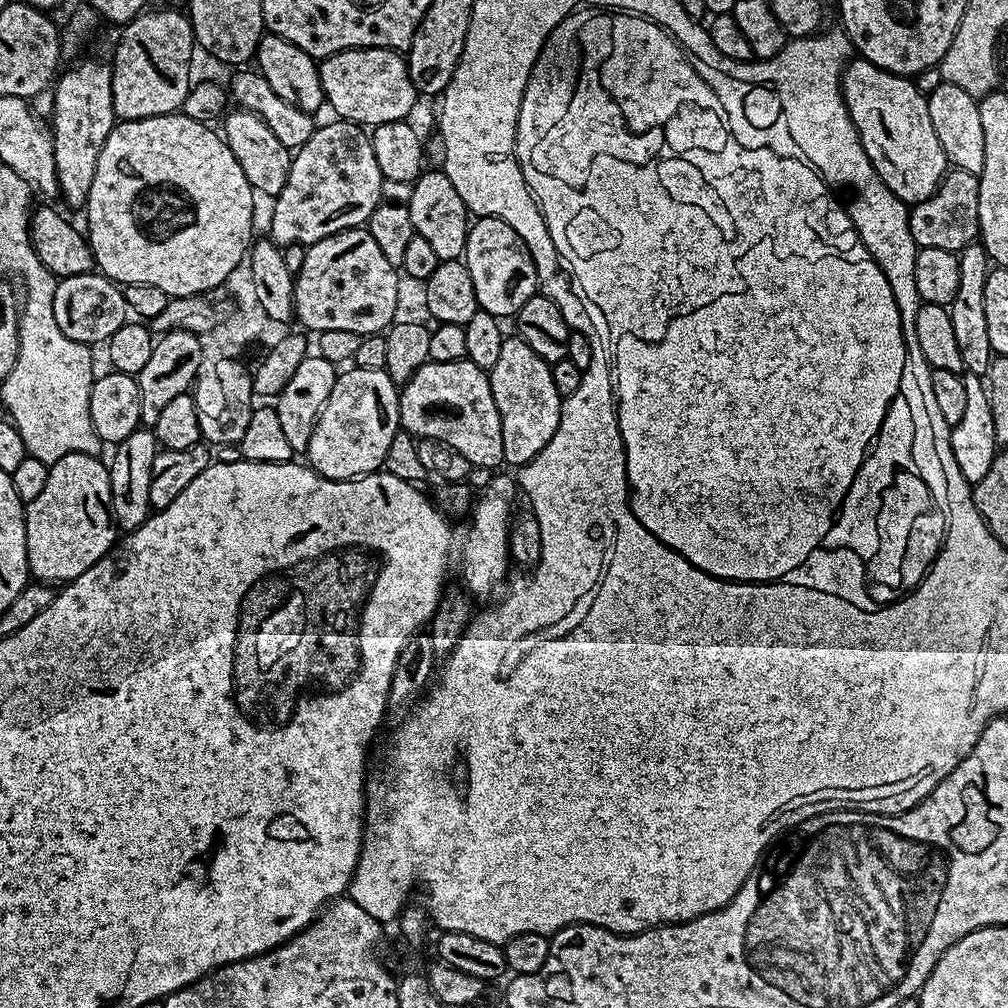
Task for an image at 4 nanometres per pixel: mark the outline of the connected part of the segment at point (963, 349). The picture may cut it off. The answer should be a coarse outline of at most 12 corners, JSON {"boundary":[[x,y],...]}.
{"boundary":[[988,252],[958,253],[958,290],[947,305],[964,372],[987,377]]}

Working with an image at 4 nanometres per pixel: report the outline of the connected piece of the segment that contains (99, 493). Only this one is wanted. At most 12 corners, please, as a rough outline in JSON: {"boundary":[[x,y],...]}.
{"boundary":[[58,458],[24,509],[33,581],[63,586],[112,551],[109,465]]}

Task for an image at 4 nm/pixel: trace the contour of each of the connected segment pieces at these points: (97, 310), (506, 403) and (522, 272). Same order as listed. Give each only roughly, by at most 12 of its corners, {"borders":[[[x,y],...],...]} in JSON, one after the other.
{"borders":[[[99,271],[57,279],[54,318],[103,345],[129,319],[121,285]],[[508,334],[488,381],[504,464],[554,438],[552,365]],[[502,218],[471,221],[462,259],[477,305],[515,317],[534,258]]]}

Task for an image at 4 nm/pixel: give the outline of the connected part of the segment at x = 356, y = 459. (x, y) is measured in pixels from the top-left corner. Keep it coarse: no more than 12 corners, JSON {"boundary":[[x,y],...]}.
{"boundary":[[384,370],[337,375],[307,467],[331,480],[381,471],[401,431]]}

